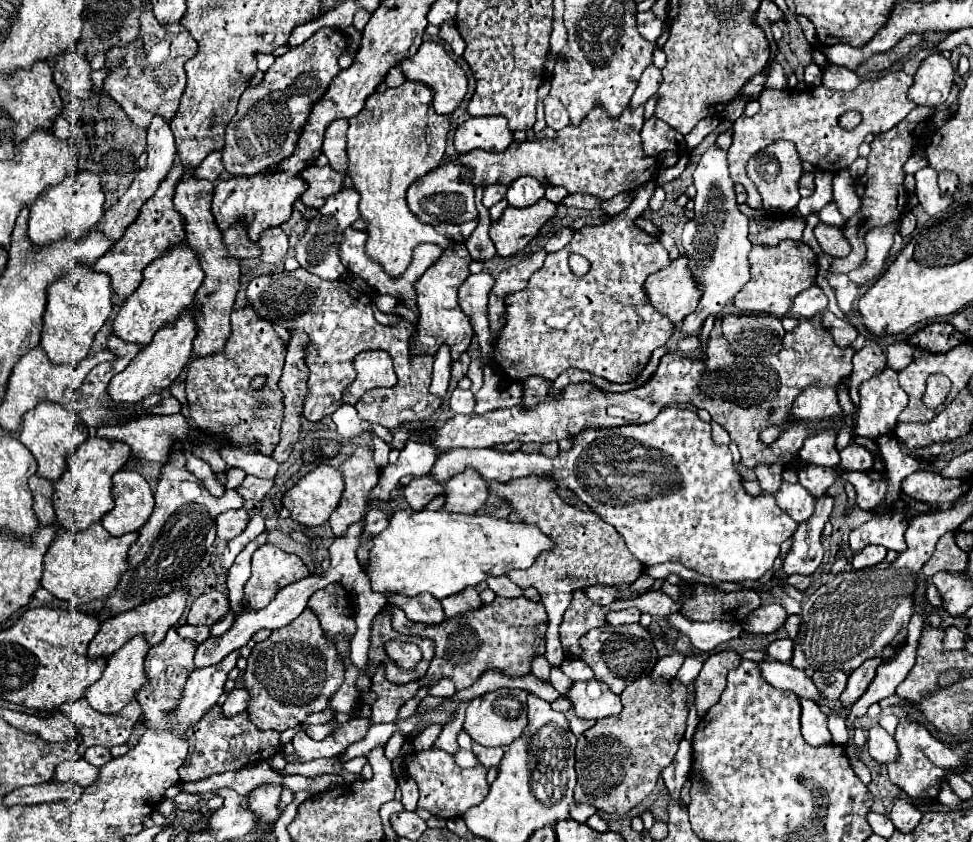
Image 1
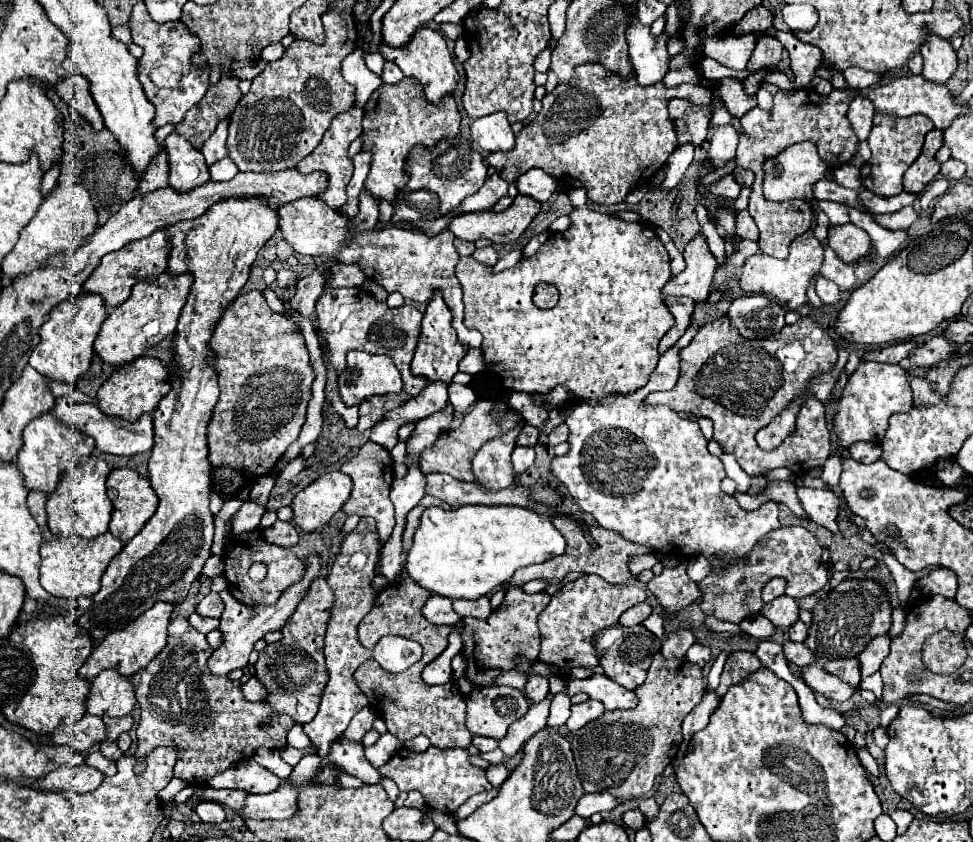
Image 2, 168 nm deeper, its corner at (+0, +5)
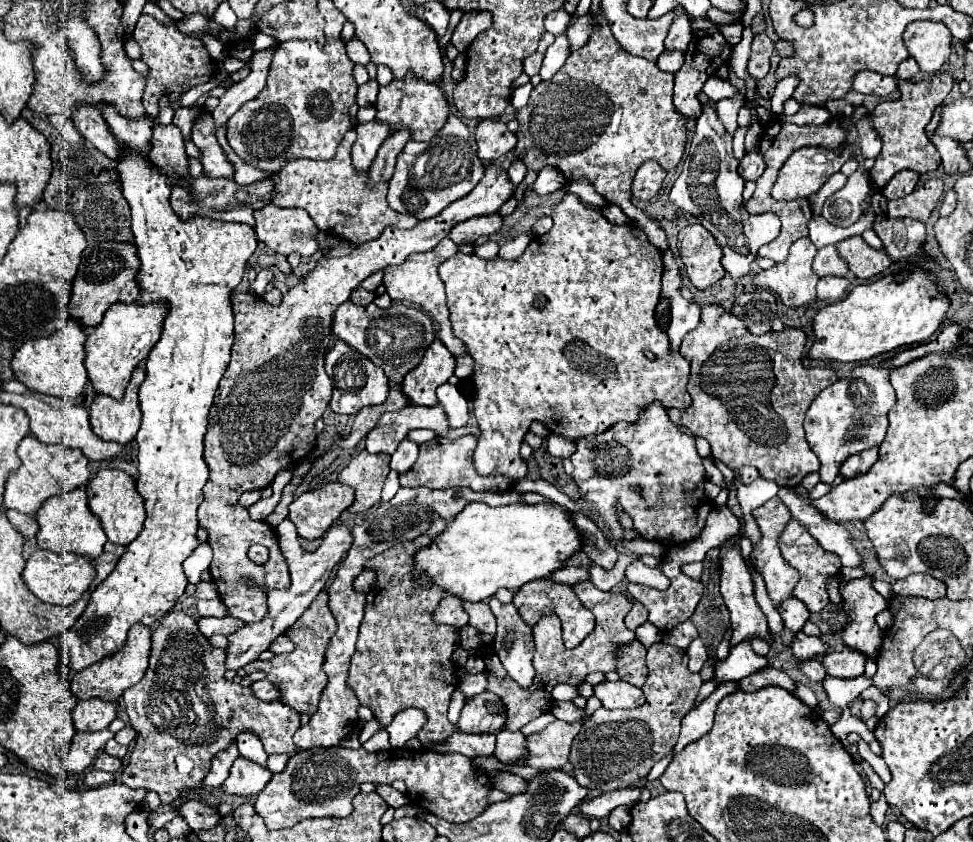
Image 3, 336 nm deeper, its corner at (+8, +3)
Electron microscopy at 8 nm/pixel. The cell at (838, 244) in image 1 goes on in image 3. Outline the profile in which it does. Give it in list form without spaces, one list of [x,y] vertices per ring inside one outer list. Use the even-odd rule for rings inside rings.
[[[861,236],[845,238],[845,240],[837,242],[835,248],[837,248],[839,256],[845,258],[845,262],[849,264],[849,270],[857,278],[877,276],[891,264],[891,258],[887,256],[885,250],[873,250],[871,246],[867,246],[863,242]]]

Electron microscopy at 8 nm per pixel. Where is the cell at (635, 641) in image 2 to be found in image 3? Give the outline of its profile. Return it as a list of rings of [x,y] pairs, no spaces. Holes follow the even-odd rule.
[[[633,640],[633,644],[627,644],[627,648],[619,648],[615,672],[621,676],[621,680],[639,688],[645,684],[645,678],[647,678],[645,652],[647,650],[639,640]]]

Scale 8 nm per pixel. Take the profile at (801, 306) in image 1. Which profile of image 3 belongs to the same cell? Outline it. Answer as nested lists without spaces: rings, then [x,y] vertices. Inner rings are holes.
[[[825,276],[825,278],[819,278],[819,284],[817,284],[817,298],[819,300],[827,300],[827,302],[837,302],[845,296],[849,288],[849,282],[847,278],[837,278],[837,276]]]

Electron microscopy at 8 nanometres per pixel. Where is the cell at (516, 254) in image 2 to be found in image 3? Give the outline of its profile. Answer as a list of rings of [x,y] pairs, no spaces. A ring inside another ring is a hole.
[[[521,234],[519,238],[505,242],[505,244],[499,248],[499,258],[503,258],[503,260],[519,258],[519,256],[525,252],[529,240],[531,240],[531,234]]]

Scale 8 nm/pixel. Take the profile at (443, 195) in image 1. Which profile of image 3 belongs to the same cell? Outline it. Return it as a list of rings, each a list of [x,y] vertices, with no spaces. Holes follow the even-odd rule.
[[[449,122],[429,142],[407,142],[397,156],[395,174],[389,180],[387,202],[401,214],[411,214],[417,220],[437,216],[451,202],[467,196],[483,178],[483,164],[477,156],[477,144],[469,138],[467,126]]]

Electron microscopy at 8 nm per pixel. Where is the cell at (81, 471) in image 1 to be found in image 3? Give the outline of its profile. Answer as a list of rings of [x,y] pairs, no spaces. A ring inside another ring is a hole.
[[[85,486],[75,488],[73,492],[49,498],[39,508],[35,518],[39,524],[39,532],[37,532],[39,548],[51,550],[51,552],[61,552],[61,554],[63,552],[77,552],[79,556],[87,556],[87,558],[97,558],[103,552],[103,544],[107,542],[107,536],[103,532],[99,518],[89,510]]]

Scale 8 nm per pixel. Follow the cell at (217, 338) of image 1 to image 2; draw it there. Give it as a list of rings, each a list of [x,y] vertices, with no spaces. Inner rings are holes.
[[[169,134],[165,138],[165,150],[169,160],[169,184],[175,186],[175,190],[191,190],[209,180],[203,154],[181,134]]]

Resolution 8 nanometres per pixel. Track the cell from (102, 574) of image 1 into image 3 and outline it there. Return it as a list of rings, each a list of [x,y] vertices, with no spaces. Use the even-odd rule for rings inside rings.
[[[37,550],[27,560],[27,566],[23,570],[23,580],[39,600],[49,604],[59,604],[59,606],[71,606],[83,596],[83,592],[87,592],[91,580],[95,580],[95,564],[93,560],[87,560],[85,556],[77,556],[77,554]]]

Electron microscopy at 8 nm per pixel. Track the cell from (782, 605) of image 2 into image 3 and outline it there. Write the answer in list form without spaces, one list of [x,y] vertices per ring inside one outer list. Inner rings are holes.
[[[797,598],[783,600],[783,604],[779,604],[777,612],[781,614],[785,628],[789,628],[791,632],[799,632],[803,628],[803,624],[809,620],[809,610]]]

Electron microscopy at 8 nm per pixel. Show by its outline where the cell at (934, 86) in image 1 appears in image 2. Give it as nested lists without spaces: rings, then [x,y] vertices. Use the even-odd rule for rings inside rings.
[[[927,34],[927,38],[923,40],[921,56],[923,56],[921,76],[925,80],[945,84],[957,70],[957,52],[953,50],[951,42],[935,34]]]

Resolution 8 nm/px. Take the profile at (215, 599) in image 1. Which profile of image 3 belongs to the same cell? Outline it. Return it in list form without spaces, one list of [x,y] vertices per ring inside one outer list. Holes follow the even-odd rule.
[[[219,598],[199,600],[197,602],[197,612],[199,612],[199,616],[217,616],[217,618],[227,616],[227,608],[223,608],[223,602]]]

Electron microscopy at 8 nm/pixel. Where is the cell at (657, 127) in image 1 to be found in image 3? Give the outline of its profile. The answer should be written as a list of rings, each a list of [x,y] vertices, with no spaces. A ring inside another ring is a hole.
[[[713,26],[709,30],[693,30],[693,40],[691,40],[689,48],[685,50],[685,64],[675,74],[675,100],[673,100],[675,112],[679,112],[687,120],[699,118],[699,108],[703,108],[703,104],[699,104],[699,98],[697,96],[699,96],[705,80],[721,64],[725,64],[729,60],[729,54],[731,54],[731,46],[725,42],[725,38],[717,30],[717,26]]]

